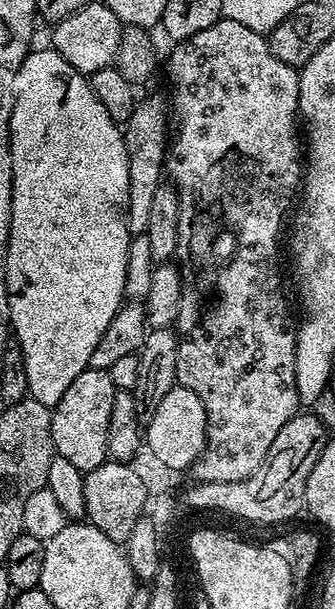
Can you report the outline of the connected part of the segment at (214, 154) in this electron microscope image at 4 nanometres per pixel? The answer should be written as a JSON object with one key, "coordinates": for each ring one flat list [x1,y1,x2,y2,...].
{"coordinates":[[223,18,223,19,221,19,221,20,217,20,217,22,215,22,215,24,213,24,213,25,212,25,212,26,208,26,208,30,200,30,200,34,196,34,196,35,195,35,195,36,193,36,193,37,192,37,192,38,188,38,188,39,187,39,187,40,183,40,183,41,181,41,181,42,178,42,178,43,175,43,175,44,174,44,174,45,173,45,173,47,174,47,174,49,172,49,172,50,171,50,171,52,170,52,170,57,168,57,168,58,167,58,167,60,166,60,166,57,165,57,165,60,164,60,164,72,165,72,165,68,166,68,166,80,167,80,167,82,168,82,168,83,170,83,170,92,171,92,171,94,172,94,172,95,174,95,174,110,173,110,173,106,172,106,172,112,173,112,173,115,174,115,174,116,175,116,175,114,176,114,176,115,178,115,178,133,176,133,176,131,175,131,175,132,174,132,174,133,173,133,173,136,172,136,172,143,171,143,171,144,170,144,170,145,169,145,169,148,168,148,168,176,169,176,169,179,170,179,170,180,171,180,171,181,172,181,172,183,173,183,173,185,174,185,174,187,175,187,175,189,176,189,176,191,177,191,177,194,178,194,178,213,179,213,179,214,180,214,180,238,181,238,181,239,182,239,182,243,181,243,181,247,182,247,182,248,183,248,183,249,184,249,184,256,185,256,185,252,186,252,186,264,185,264,185,263,184,263,184,275,183,275,183,277,182,277,182,297,181,297,181,298,180,298,180,314,179,314,179,315,178,315,178,322,177,322,177,325,176,325,176,331,177,331,177,334,178,334,178,349,177,349,177,350,176,350,176,381,177,381,177,383,178,383,178,384,179,384,179,385,181,385,181,387,183,387,183,388,187,388,187,389,188,389,188,390,192,390,192,394,196,394,196,398,200,398,200,402,201,402,201,403,202,403,202,405,203,405,203,406,204,406,204,410,205,410,205,411,206,411,206,449,205,449,205,450,204,450,204,451,202,451,202,454,201,454,201,456,199,456,199,458,198,458,198,460,197,460,197,462,196,462,196,463,195,463,195,464,194,464,194,467,193,467,193,469,192,469,192,475,194,475,194,477,193,477,193,479,194,479,194,480,195,480,195,481,198,481,198,482,201,482,201,483,203,483,203,484,219,484,219,483,220,483,220,482,240,482,240,481,241,481,241,480,243,480,243,479,244,479,244,478,248,478,248,477,249,477,249,476,250,476,250,475,251,475,251,474,253,474,253,472,258,472,258,471,259,471,259,470,260,470,260,466,261,466,261,465,262,465,262,464,263,464,263,463,264,463,264,461,266,461,266,455,267,455,267,454,268,454,268,450,272,450,272,442,276,442,276,434,280,434,280,430,284,430,284,422,288,422,288,421,289,421,289,420,291,420,291,419,292,419,292,418,293,418,293,417,294,417,294,416,296,416,296,415,299,415,299,412,300,412,300,405,299,405,299,403,298,403,298,390,297,390,297,388,296,388,296,338,297,338,297,337,298,337,298,333,297,333,297,331,296,331,296,320,295,320,295,317,294,317,294,320,293,320,293,318,292,318,292,317,290,317,290,304,289,304,289,302,288,302,288,301,286,301,286,296,285,296,285,294,284,294,284,293,282,293,282,268,281,268,281,266,280,266,280,265,278,265,278,239,280,239,280,238,281,238,281,236,282,236,282,219,284,219,284,218,285,218,285,216,286,216,286,211,288,211,288,212,287,212,287,216,288,216,288,213,289,213,289,212,290,212,290,211,291,211,291,208,292,208,292,205,293,205,293,204,294,204,294,203,295,203,295,200,296,200,296,197,297,197,297,196,298,196,298,195,299,195,299,192,300,192,300,189,301,189,301,187,302,187,302,181,303,181,303,179,304,179,304,148,303,148,303,145,302,145,302,144,301,144,301,143,300,143,300,113,299,113,299,110,298,110,298,99,299,99,299,98,300,98,300,82,299,82,299,81,298,81,298,73,299,73,299,69,297,69,297,68,293,68,293,67,292,67,292,66,288,66,288,62,280,62,280,58,276,58,276,54,272,54,272,50,271,50,271,49,270,49,270,42,269,42,269,39,267,39,267,37,266,37,266,36,265,36,265,35,263,35,263,33,260,33,260,32,257,32,257,31,256,31,256,30,248,30,248,26,243,26,243,25,242,25,242,23,241,23,241,22,232,22,232,21,231,21,231,20,227,20,227,19,225,19,225,18]]}

